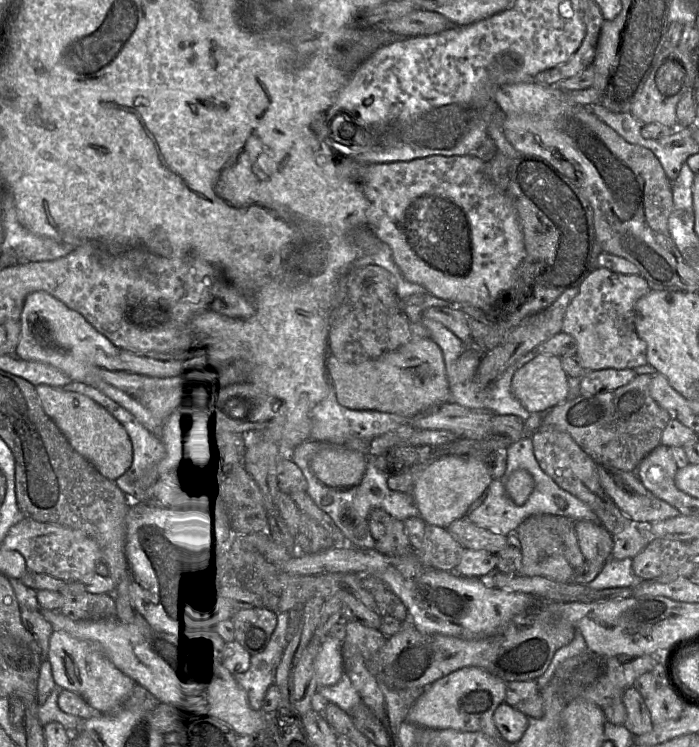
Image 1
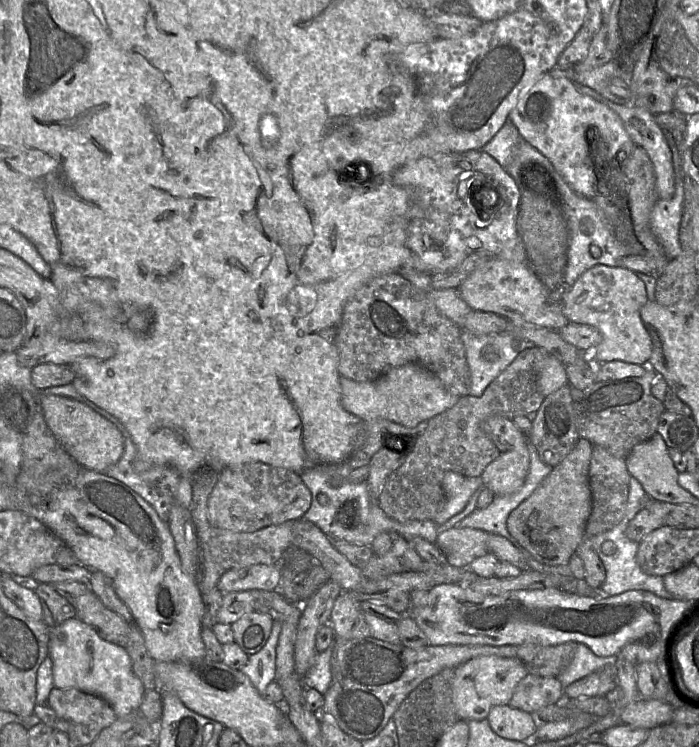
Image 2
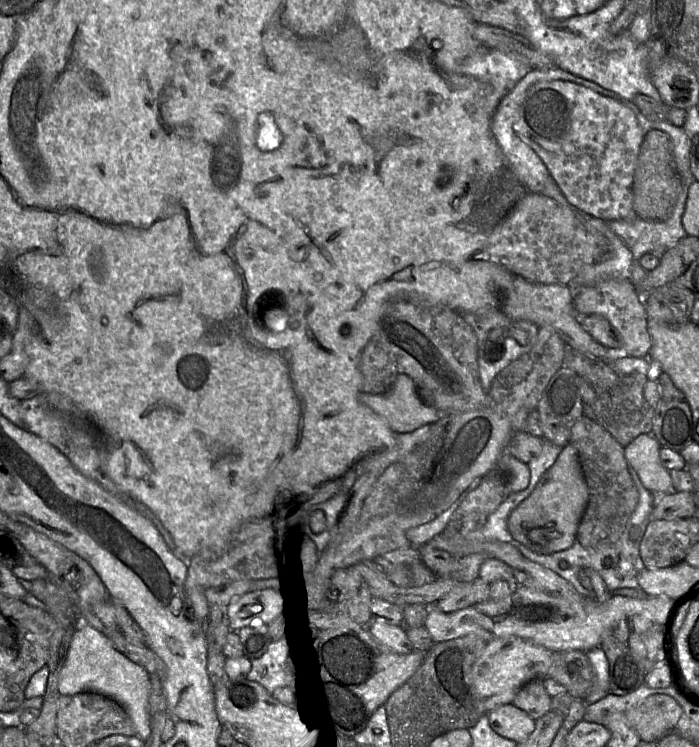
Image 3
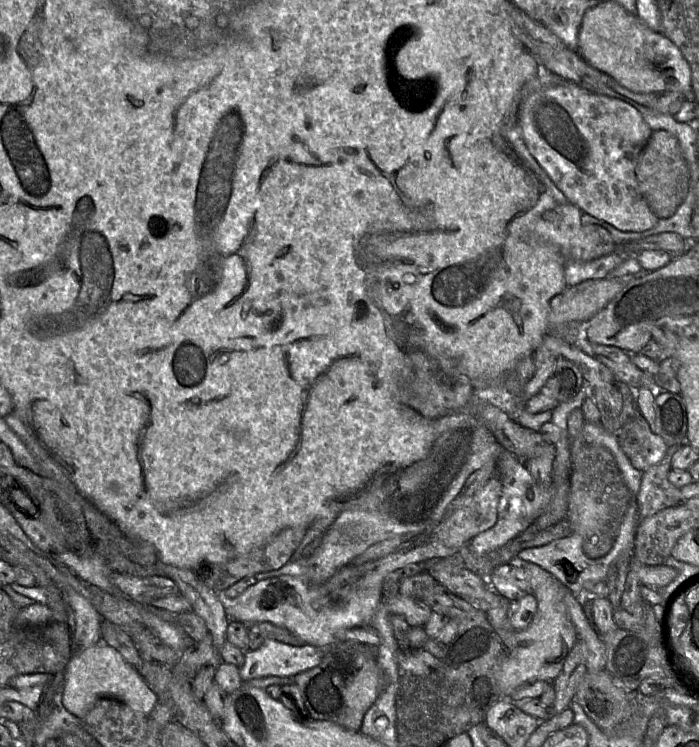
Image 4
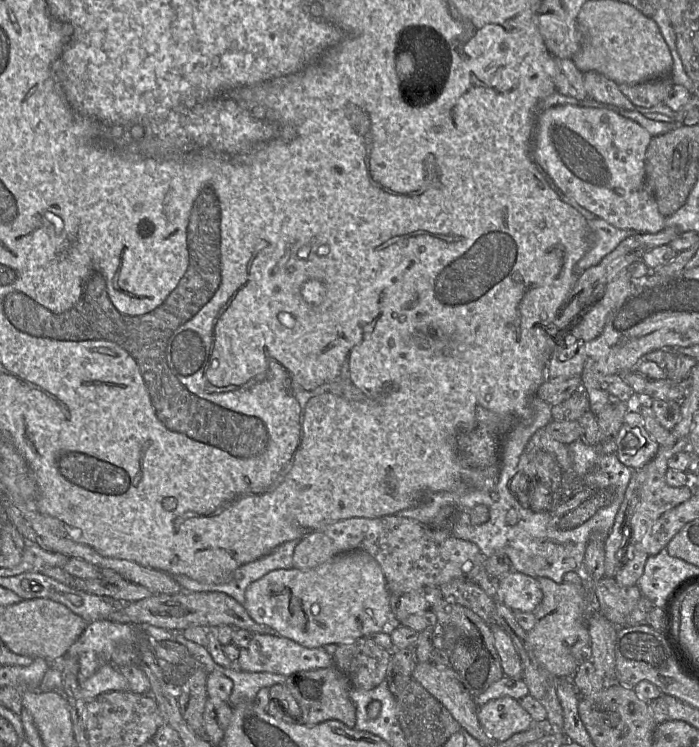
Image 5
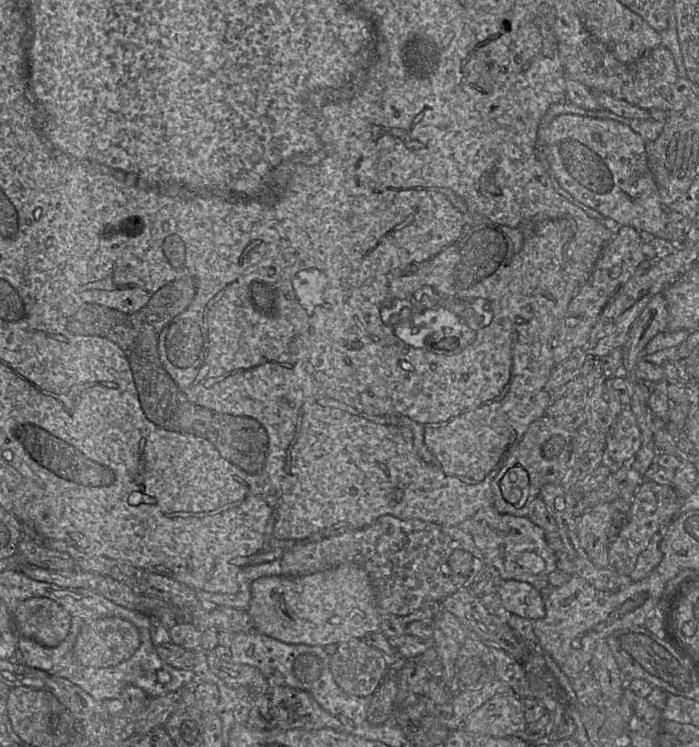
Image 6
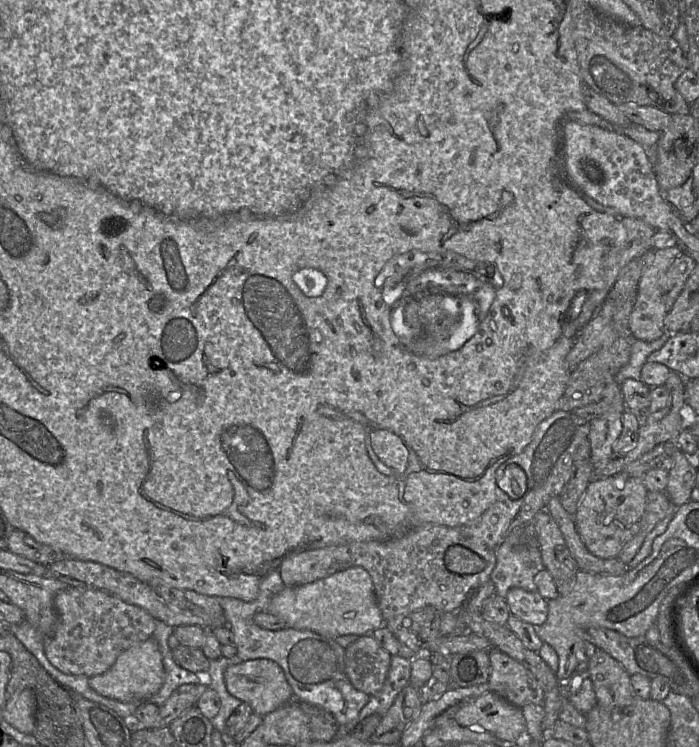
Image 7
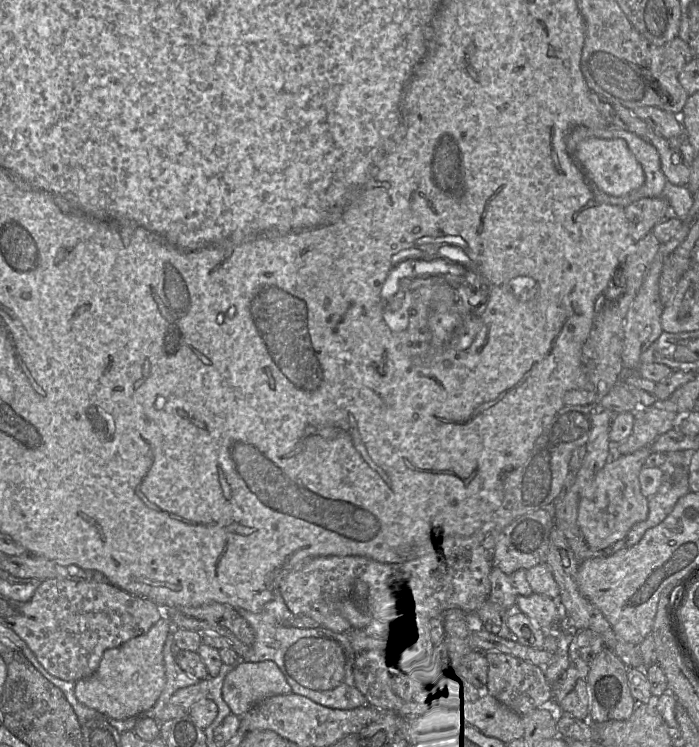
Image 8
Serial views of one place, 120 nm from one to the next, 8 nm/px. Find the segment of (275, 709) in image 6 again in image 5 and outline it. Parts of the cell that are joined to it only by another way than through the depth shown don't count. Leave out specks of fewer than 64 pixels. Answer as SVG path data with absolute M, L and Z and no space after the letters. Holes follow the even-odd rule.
M335 666L311 671L303 671L287 677L284 685L299 707L298 720L307 726L315 726L329 720L337 720L355 730L356 709L349 697L351 684L347 677Z

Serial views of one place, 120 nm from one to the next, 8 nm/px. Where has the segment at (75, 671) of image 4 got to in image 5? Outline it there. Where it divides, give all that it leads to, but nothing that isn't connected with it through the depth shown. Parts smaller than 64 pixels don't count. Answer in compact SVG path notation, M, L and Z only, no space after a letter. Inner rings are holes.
M110 663L101 665L94 675L81 684L82 697L86 702L106 692L127 691L129 691L127 680Z

